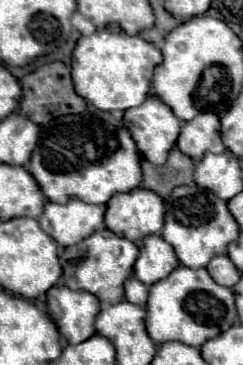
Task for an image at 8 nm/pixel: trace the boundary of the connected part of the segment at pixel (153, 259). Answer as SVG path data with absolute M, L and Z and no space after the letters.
M151 234L143 240L141 254L133 270L135 270L135 276L145 286L151 286L157 280L163 280L165 276L169 276L169 272L173 272L177 266L179 266L179 260L173 252L173 246L165 242L161 236Z

